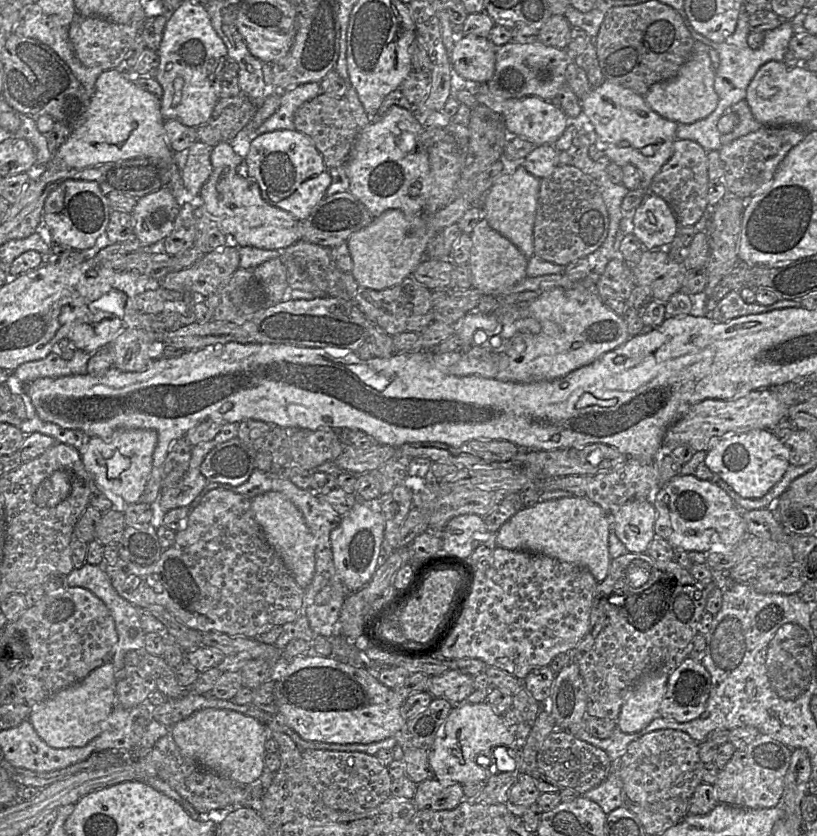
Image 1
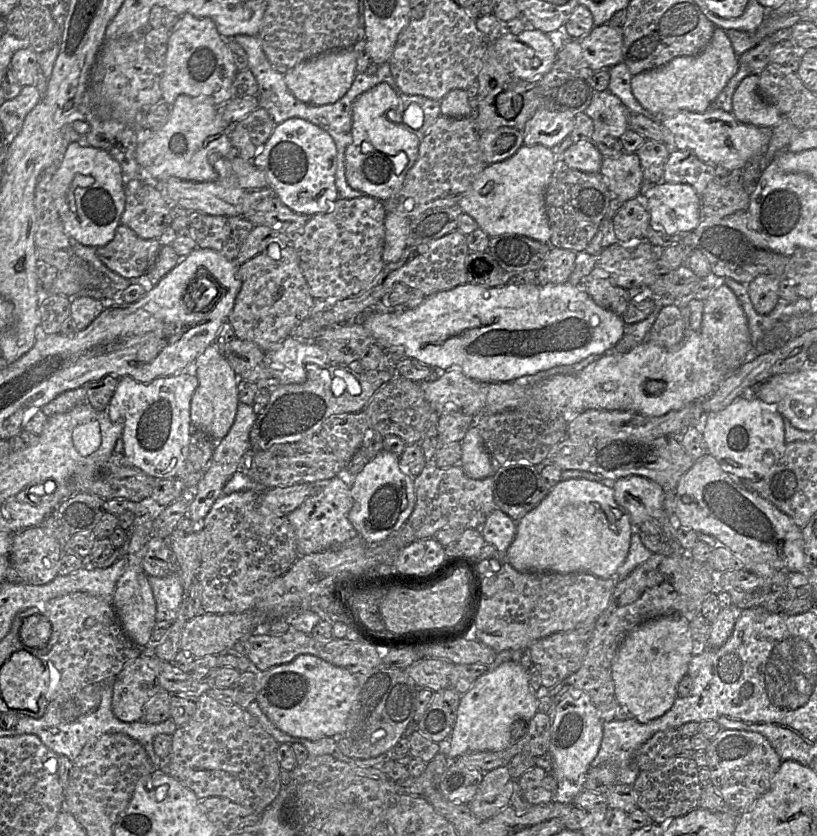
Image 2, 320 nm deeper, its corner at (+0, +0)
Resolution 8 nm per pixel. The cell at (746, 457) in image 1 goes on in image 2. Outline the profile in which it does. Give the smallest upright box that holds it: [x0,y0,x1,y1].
[703,396,786,481]

